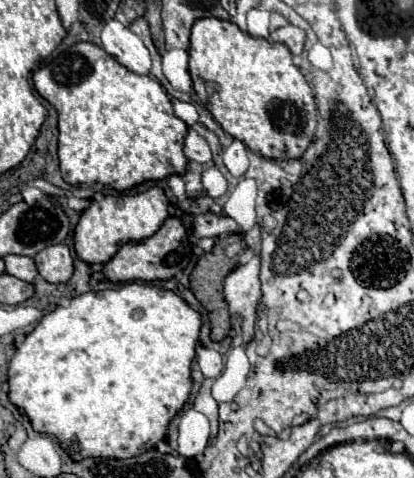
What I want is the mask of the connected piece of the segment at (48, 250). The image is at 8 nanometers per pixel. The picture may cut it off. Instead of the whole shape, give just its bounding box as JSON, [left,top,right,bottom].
[33,243,73,283]

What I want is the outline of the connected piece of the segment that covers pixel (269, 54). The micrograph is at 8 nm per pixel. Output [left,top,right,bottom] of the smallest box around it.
[189,19,317,159]

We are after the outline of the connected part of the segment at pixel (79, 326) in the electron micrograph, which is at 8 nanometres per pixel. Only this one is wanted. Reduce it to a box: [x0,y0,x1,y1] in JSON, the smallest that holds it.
[7,285,201,459]

